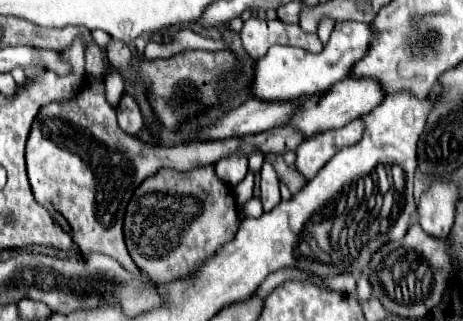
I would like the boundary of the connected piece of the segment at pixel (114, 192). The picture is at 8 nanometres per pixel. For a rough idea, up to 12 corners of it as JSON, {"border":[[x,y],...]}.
{"border":[[94,80],[40,110],[26,144],[34,198],[74,246],[140,274],[122,222],[134,190],[234,150],[304,138],[152,146],[120,130]]}

